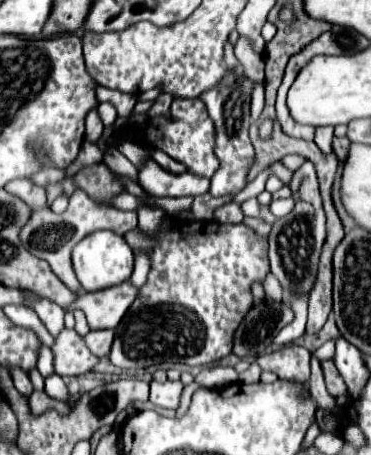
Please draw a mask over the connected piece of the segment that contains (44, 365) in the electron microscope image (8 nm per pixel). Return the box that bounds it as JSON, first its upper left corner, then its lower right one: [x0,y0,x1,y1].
[37,345,55,377]

